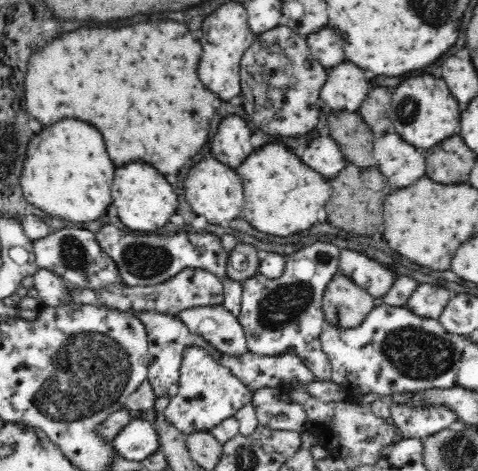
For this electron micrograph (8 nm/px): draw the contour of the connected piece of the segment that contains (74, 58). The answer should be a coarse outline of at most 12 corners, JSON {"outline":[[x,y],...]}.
{"outline":[[174,20],[78,28],[30,56],[26,106],[116,166],[176,174],[216,98]]}

